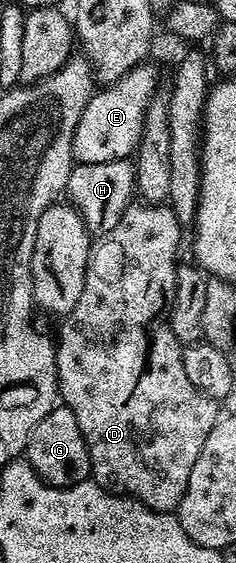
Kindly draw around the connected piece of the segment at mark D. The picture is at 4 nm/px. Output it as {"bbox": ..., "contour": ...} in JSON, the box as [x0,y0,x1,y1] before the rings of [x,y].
{"bbox":[57,202,219,512],"contour":[[[144,202],[130,203],[125,209],[123,218],[119,218],[119,226],[115,230],[107,230],[107,234],[96,237],[92,241],[89,250],[89,261],[85,267],[85,281],[83,282],[83,294],[79,294],[79,302],[70,310],[69,315],[64,317],[61,328],[61,340],[57,344],[57,386],[60,399],[64,407],[75,414],[75,420],[79,422],[79,430],[89,447],[89,467],[92,479],[96,480],[103,488],[116,492],[123,496],[132,496],[140,500],[151,510],[156,512],[173,512],[181,507],[181,499],[187,490],[187,482],[191,482],[191,468],[199,459],[203,450],[203,442],[207,442],[207,434],[217,424],[219,419],[218,401],[210,396],[202,396],[183,370],[183,358],[181,350],[183,345],[175,338],[175,330],[171,330],[169,310],[173,306],[173,295],[177,285],[177,247],[181,244],[181,231],[183,226],[178,222],[176,215],[168,203],[146,204]]]}

